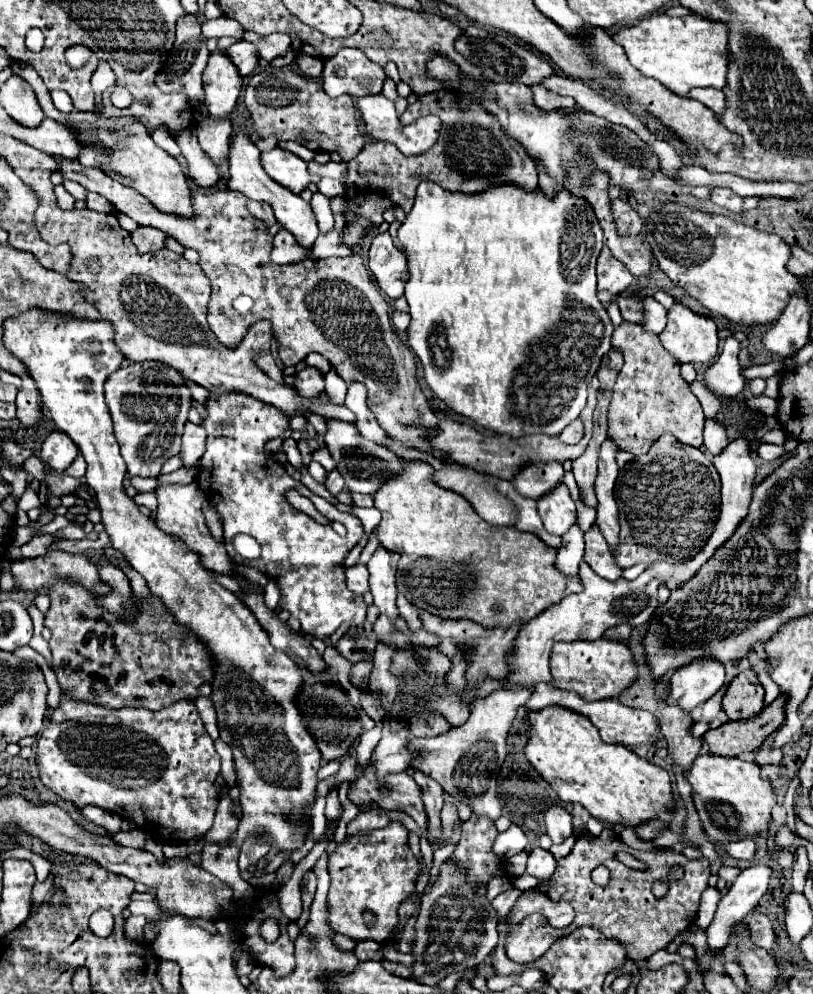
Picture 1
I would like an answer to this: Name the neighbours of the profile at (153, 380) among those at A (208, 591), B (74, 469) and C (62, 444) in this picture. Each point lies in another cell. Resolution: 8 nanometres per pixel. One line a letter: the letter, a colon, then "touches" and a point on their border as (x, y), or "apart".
A: touches (112, 419)
B: apart
C: apart

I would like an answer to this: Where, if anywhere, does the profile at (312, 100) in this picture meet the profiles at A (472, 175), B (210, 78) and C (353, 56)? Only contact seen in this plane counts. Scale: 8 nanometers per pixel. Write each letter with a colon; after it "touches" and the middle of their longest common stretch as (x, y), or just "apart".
A: touches (359, 151)
B: touches (242, 89)
C: touches (330, 95)

